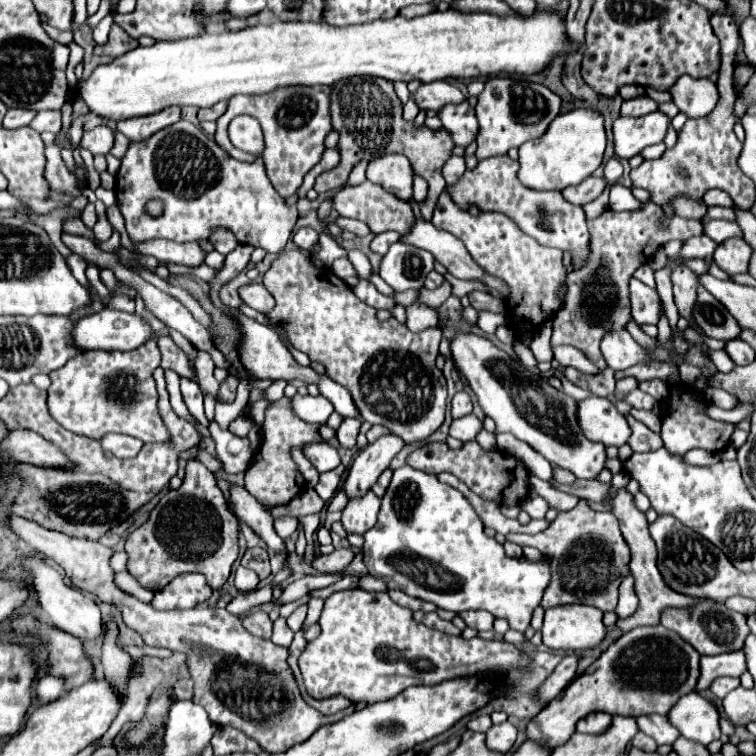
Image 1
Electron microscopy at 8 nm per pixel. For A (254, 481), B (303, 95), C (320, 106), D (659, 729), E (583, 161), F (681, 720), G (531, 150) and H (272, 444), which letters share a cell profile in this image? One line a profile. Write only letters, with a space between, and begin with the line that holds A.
A H
B C
D
E G
F

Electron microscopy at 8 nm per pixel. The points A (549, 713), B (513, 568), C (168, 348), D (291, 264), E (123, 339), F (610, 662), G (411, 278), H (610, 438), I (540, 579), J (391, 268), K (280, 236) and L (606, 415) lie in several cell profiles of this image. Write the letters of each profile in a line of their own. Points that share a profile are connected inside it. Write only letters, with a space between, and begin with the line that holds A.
A F
B I
C
D
E
G J
H L
K

